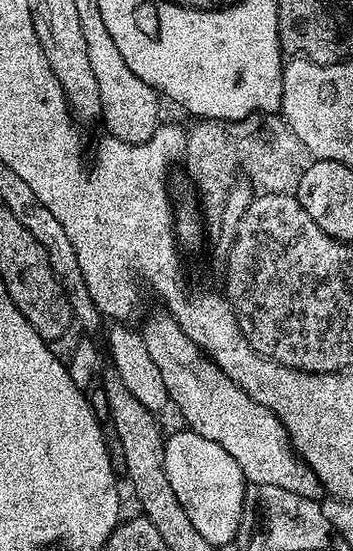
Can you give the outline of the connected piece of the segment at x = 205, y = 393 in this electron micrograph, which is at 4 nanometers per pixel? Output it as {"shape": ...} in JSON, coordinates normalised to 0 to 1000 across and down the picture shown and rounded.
{"shape":[[[467,563],[453,564],[414,577],[411,590],[394,595],[394,604],[414,623],[416,641],[428,642],[431,655],[462,682],[487,739],[501,739],[516,759],[535,768],[527,770],[533,782],[575,788],[575,795],[598,795],[598,802],[620,802],[620,809],[632,809],[632,817],[643,817],[643,824],[654,824],[654,831],[677,838],[708,880],[790,882],[790,889],[824,889],[824,897],[898,907],[912,898],[912,882],[898,871],[898,862],[830,819],[830,809],[819,802],[819,784],[802,764],[756,737],[722,730],[722,722],[700,717],[663,690],[643,686],[643,679],[620,672],[615,659],[581,644],[561,624],[535,617],[535,608],[507,592],[487,570]]]}

